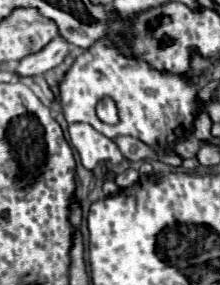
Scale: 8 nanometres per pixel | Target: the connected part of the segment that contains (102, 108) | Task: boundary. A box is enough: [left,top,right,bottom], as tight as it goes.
[96,97,118,123]

